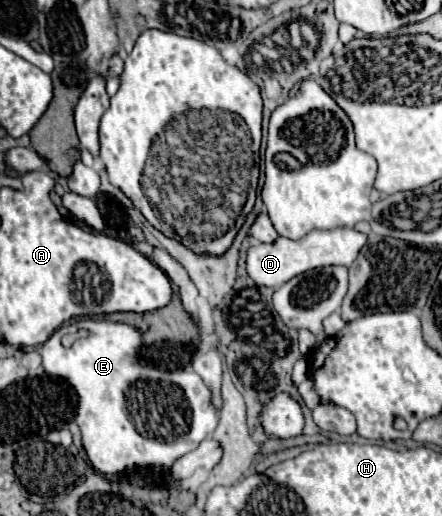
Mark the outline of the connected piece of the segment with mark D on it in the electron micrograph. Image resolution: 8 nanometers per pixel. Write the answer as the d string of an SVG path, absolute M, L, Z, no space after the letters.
M334 228L334 230L314 230L310 234L306 234L300 240L288 240L288 238L278 238L274 244L258 244L252 246L248 250L248 260L246 260L246 270L250 274L250 278L258 284L258 286L272 286L272 288L280 288L282 284L286 284L286 280L292 280L294 276L312 270L312 268L320 268L320 266L334 266L334 264L342 264L342 266L350 266L358 252L364 248L368 236L354 230L354 228Z

